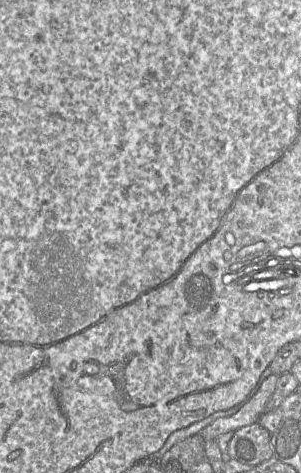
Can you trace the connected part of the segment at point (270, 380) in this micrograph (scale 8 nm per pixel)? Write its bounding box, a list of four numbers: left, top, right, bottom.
[195,374,278,440]

